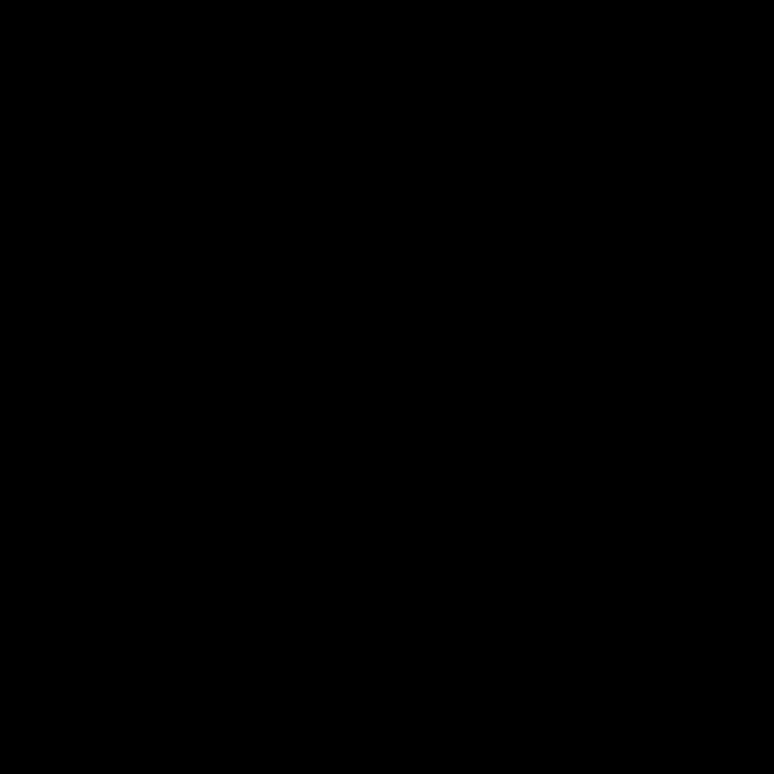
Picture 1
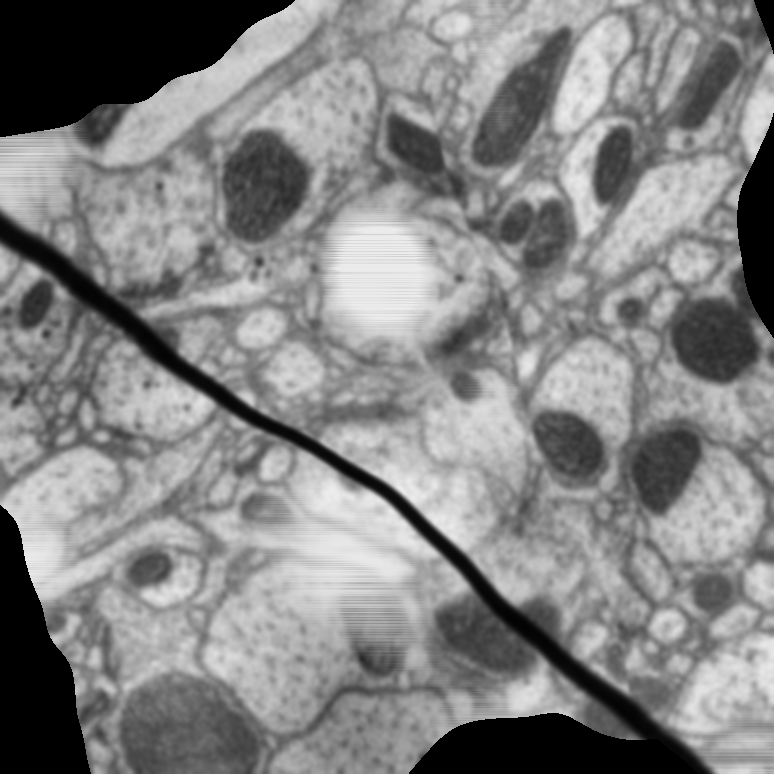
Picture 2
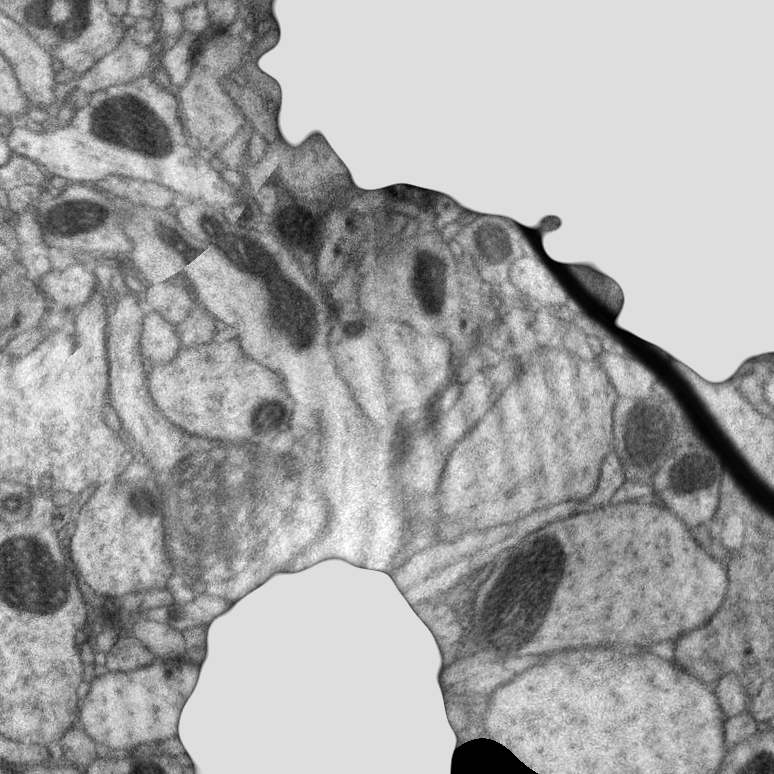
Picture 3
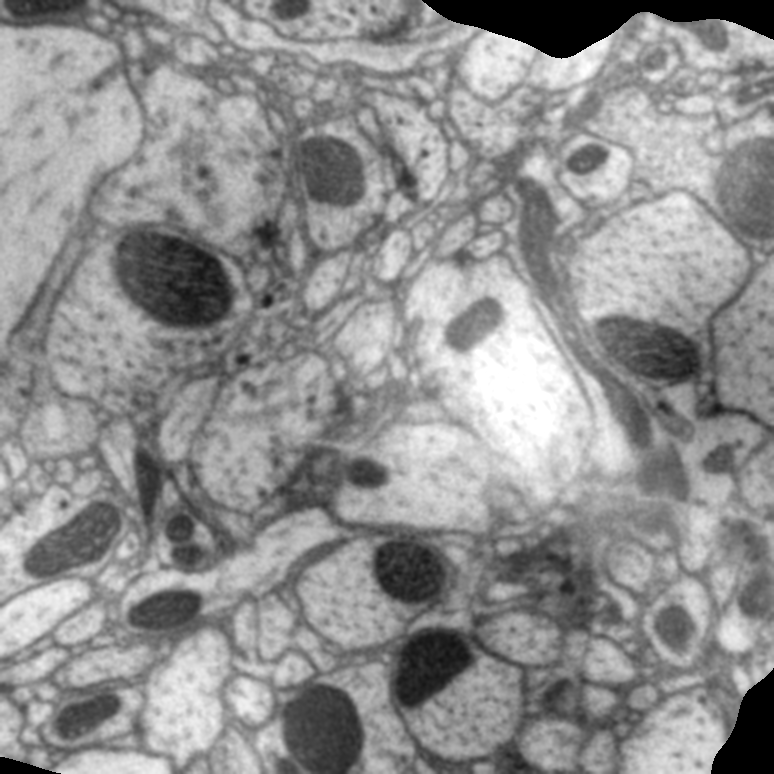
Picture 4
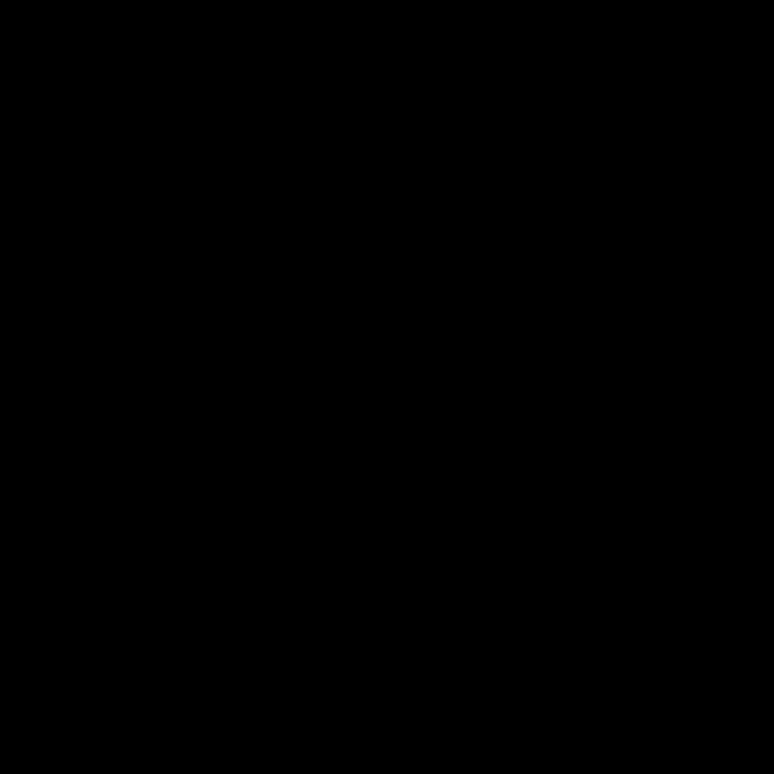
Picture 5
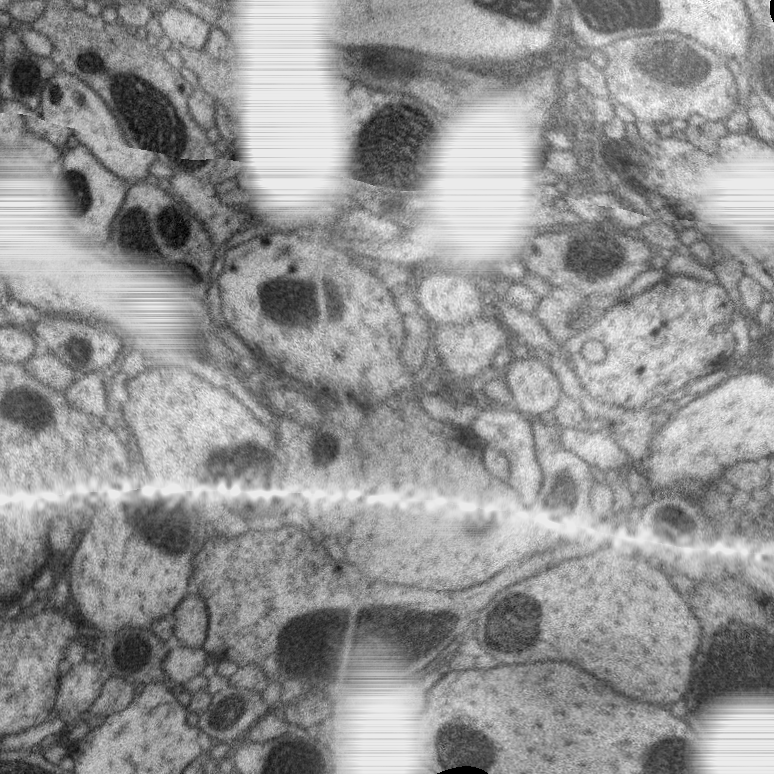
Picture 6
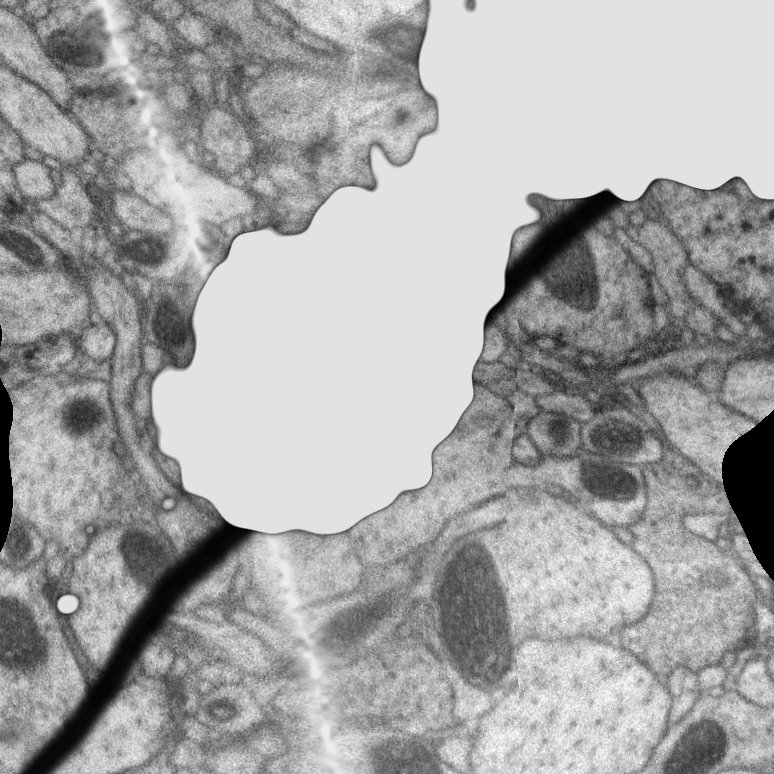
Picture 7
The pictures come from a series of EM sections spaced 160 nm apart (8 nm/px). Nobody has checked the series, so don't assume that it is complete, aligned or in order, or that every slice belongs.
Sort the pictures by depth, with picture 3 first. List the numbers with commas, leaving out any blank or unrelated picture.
3, 7, 4, 2, 6

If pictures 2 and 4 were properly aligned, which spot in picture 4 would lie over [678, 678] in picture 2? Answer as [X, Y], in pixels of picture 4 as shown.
[671, 686]

